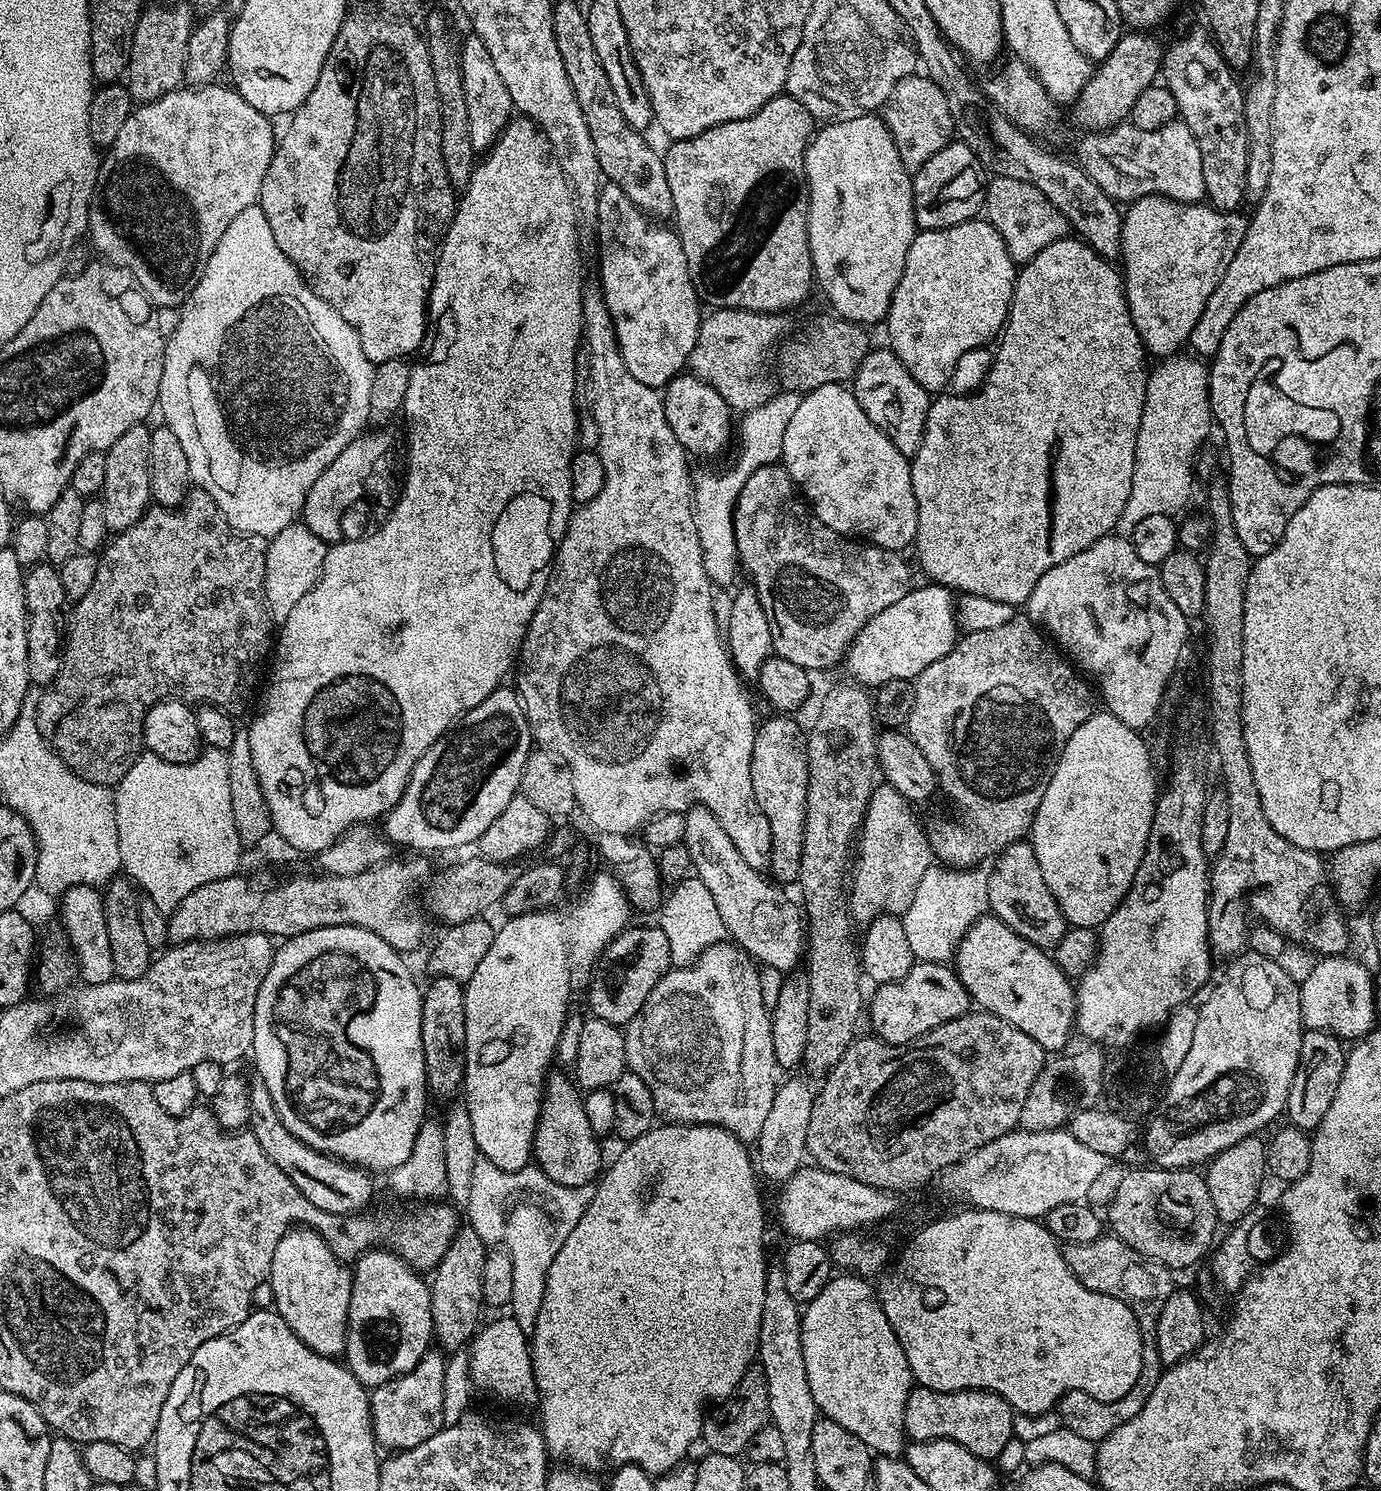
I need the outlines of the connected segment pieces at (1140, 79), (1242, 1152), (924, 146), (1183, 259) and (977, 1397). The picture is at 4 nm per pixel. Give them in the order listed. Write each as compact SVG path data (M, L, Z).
M1132 30L1121 35L1120 41L1105 60L1099 61L1092 77L1080 91L1079 96L1072 101L1070 111L1076 124L1085 124L1088 130L1108 130L1115 124L1129 119L1134 102L1150 85L1157 83L1162 72L1165 45L1160 44L1156 34L1144 30Z
M1259 1135L1247 1136L1242 1138L1242 1142L1234 1142L1234 1146L1230 1146L1226 1150L1222 1150L1218 1155L1207 1161L1206 1169L1203 1173L1206 1186L1210 1190L1210 1202L1214 1202L1214 1210L1216 1211L1216 1219L1221 1225L1225 1226L1237 1225L1239 1220L1258 1204L1261 1199L1260 1187L1266 1181L1266 1169L1268 1166L1268 1149L1265 1141Z
M913 74L902 78L898 86L890 94L888 103L882 109L884 125L894 138L894 146L898 146L898 158L910 170L921 168L938 150L953 143L954 129L950 106L946 106L946 94L938 90L938 86L930 77Z
M1140 196L1131 201L1127 208L1128 213L1127 210L1123 213L1121 222L1119 259L1124 260L1122 279L1124 281L1124 293L1128 299L1130 318L1138 330L1140 341L1144 343L1145 353L1152 355L1153 352L1156 358L1175 356L1185 347L1196 321L1202 316L1202 310L1206 308L1206 298L1210 298L1210 294L1214 294L1214 286L1218 286L1218 282L1222 282L1222 274L1226 274L1226 266L1230 266L1230 262L1234 262L1234 254L1238 254L1238 246L1242 246L1242 238L1248 229L1249 217L1247 215L1239 216L1241 213L1236 210L1221 210L1204 202L1187 204L1181 200L1171 200L1165 196Z
M916 1386L906 1402L905 1432L909 1441L958 1442L958 1446L966 1446L970 1454L992 1462L1012 1440L1012 1419L1012 1407L997 1392L979 1392L973 1388L968 1392L939 1392Z

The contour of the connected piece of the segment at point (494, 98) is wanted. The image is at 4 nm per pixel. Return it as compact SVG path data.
M468 34L464 41L459 41L458 47L462 66L462 91L466 94L466 122L470 122L470 144L473 151L483 154L495 144L508 121L513 119L510 90L506 90L506 82L502 82L482 38Z

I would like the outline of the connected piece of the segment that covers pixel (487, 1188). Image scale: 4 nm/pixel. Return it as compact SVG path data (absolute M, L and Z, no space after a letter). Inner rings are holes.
M480 1154L477 1161L474 1163L474 1174L470 1181L470 1200L466 1205L468 1211L467 1223L477 1232L478 1237L484 1240L488 1246L502 1246L510 1254L510 1258L514 1262L514 1286L512 1287L512 1302L510 1305L510 1315L516 1319L518 1325L527 1334L531 1334L534 1326L538 1322L538 1314L542 1310L542 1298L546 1294L546 1276L550 1270L550 1262L554 1262L554 1257L558 1254L558 1250L562 1246L562 1242L566 1242L566 1238L570 1238L570 1233L574 1231L574 1226L578 1226L582 1214L586 1214L586 1206L590 1206L590 1202L596 1193L595 1187L592 1184L586 1186L562 1186L558 1182L554 1182L545 1172L538 1166L532 1168L516 1168L511 1172L508 1168L499 1168L494 1161L491 1160L491 1155Z

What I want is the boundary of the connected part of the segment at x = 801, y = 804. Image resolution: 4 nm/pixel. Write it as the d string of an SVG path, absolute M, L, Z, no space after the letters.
M772 714L768 721L761 723L754 734L754 754L750 758L750 782L754 782L754 794L758 806L762 810L762 814L766 814L766 822L770 822L770 854L768 855L767 871L770 873L771 879L777 885L787 886L786 884L795 885L800 879L800 859L802 858L802 838L806 830L806 794L808 793L808 738L805 729L796 718L788 714Z

